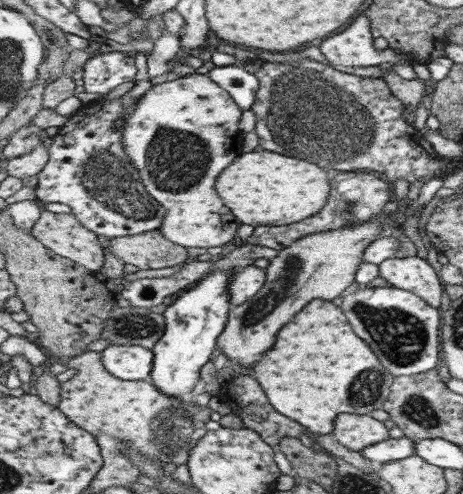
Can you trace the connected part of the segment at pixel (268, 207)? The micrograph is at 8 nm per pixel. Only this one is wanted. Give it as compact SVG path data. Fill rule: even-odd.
M258 148L244 152L231 165L216 181L216 190L242 224L258 227L303 222L322 211L332 195L332 169L305 159Z

